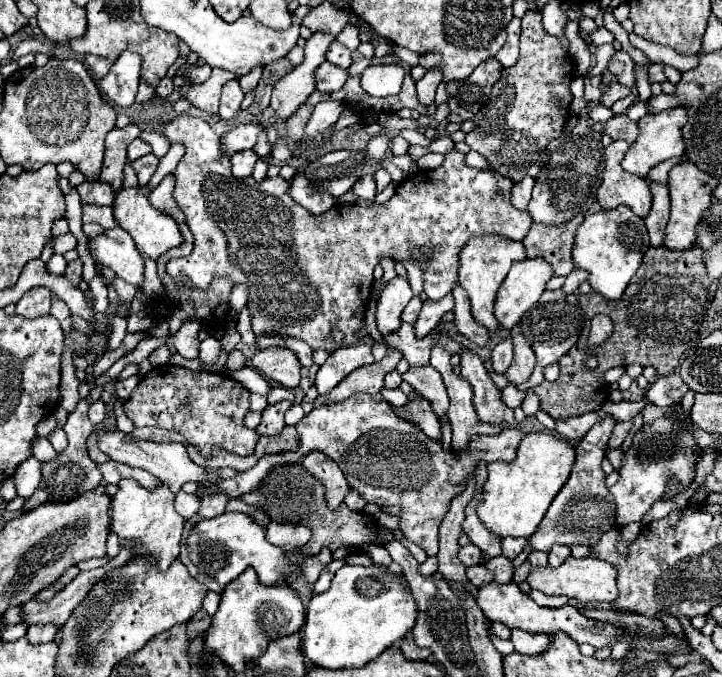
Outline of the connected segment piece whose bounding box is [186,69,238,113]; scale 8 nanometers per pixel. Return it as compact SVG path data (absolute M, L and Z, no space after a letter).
M212 69L212 75L202 85L192 85L192 91L186 95L188 101L192 101L198 109L208 113L218 113L220 105L220 93L226 81L238 79L238 75L226 71L226 69Z

